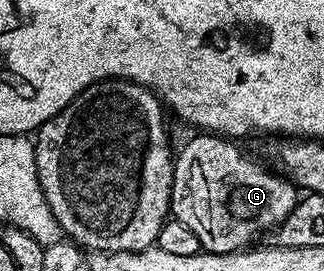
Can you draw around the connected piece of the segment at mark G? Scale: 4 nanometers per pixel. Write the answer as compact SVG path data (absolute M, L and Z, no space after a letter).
M206 131L195 136L174 158L170 216L193 230L204 253L246 250L258 233L274 230L293 211L296 186L246 157L234 140Z

